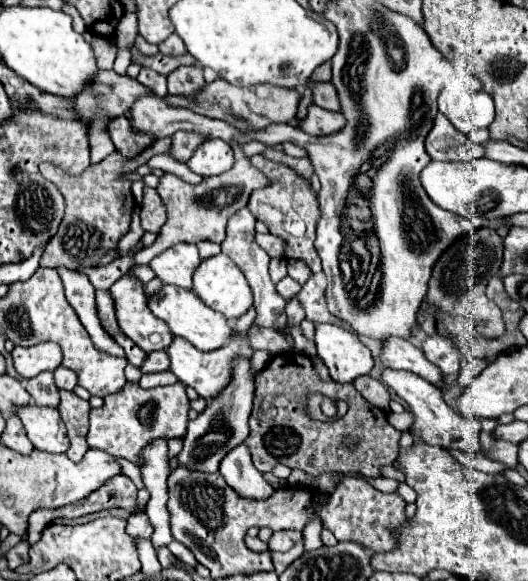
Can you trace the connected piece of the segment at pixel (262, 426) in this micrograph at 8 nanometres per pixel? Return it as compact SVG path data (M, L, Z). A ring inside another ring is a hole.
M276 354L266 364L266 368L256 374L256 398L250 416L250 436L244 444L250 448L252 462L260 472L272 472L276 464L286 464L290 468L302 468L310 476L328 470L356 470L376 478L380 476L378 468L382 464L392 464L398 458L400 436L402 432L388 424L386 414L380 408L372 406L368 400L364 400L362 394L354 390L354 386L336 382L324 384L316 376L312 364L304 362L304 354ZM316 392L344 398L350 406L346 416L326 422L312 420L306 412L306 400L310 394ZM344 436L360 440L360 446L354 452L346 452L346 448L340 448L340 440Z

